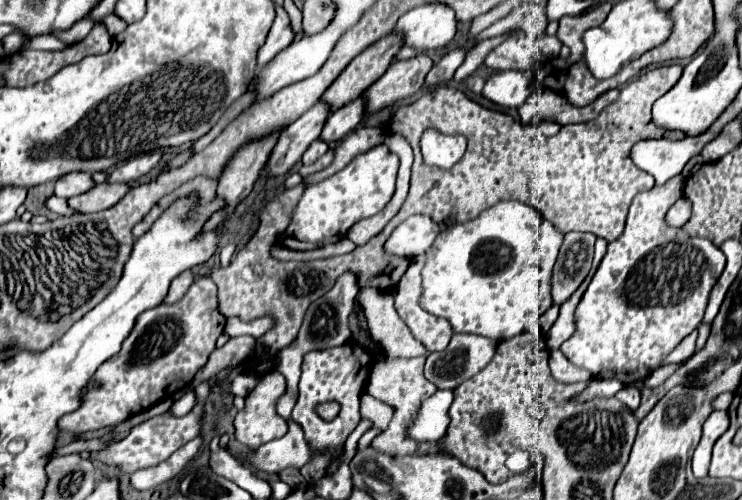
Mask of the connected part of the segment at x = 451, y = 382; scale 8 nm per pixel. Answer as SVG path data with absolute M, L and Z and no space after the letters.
M454 334L446 350L428 354L424 378L436 388L452 390L480 372L492 360L492 354L490 344L484 344L484 336Z

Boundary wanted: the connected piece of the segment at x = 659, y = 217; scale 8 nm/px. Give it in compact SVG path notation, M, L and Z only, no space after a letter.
M674 176L662 186L634 196L622 236L608 244L608 250L576 308L576 332L560 350L576 366L586 368L594 378L616 378L624 386L644 380L662 358L666 358L702 322L708 292L724 270L724 254L706 238L688 236L666 224L666 212L682 196L684 176Z

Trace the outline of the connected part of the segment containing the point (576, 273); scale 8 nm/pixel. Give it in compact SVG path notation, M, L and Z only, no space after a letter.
M568 232L552 268L552 306L562 306L584 282L592 266L594 234Z

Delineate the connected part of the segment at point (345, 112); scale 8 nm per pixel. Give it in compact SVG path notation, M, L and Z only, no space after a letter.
M360 96L352 102L348 102L346 106L338 108L336 112L332 112L320 138L328 144L340 142L344 136L348 136L352 130L356 130L360 126L360 122L364 120L364 114L366 114L366 98Z

